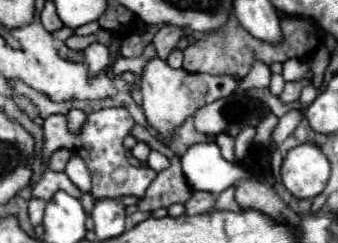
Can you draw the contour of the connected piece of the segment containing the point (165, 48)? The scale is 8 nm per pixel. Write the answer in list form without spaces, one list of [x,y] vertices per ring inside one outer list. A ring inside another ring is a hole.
[[[172,24],[160,26],[156,36],[154,36],[154,48],[156,48],[158,56],[166,58],[176,48],[176,44],[182,36],[184,36],[184,28],[178,28],[178,26],[172,26]]]

